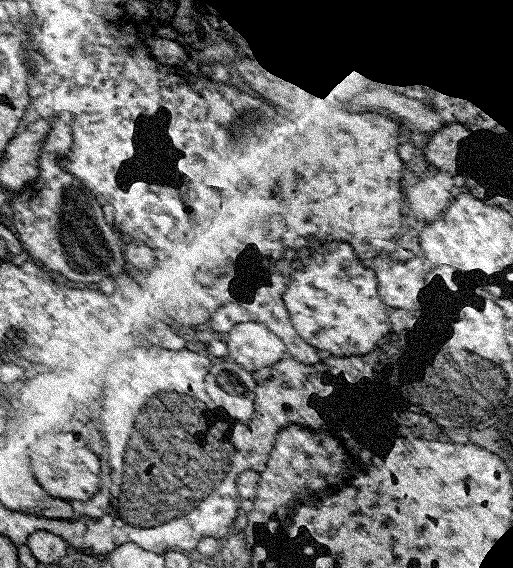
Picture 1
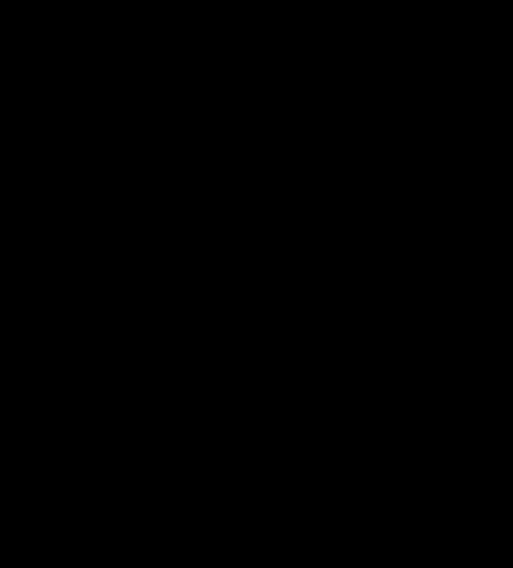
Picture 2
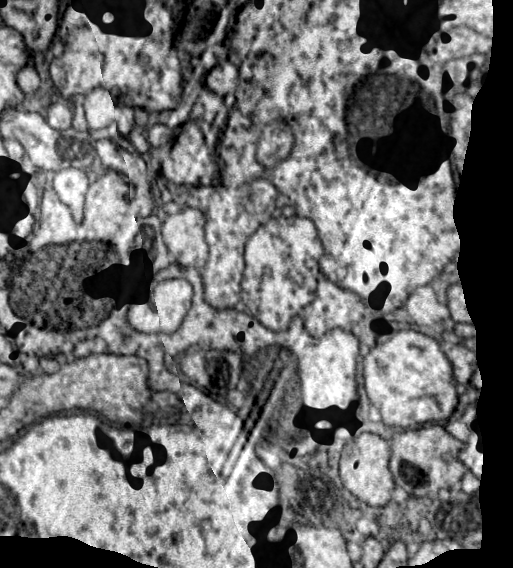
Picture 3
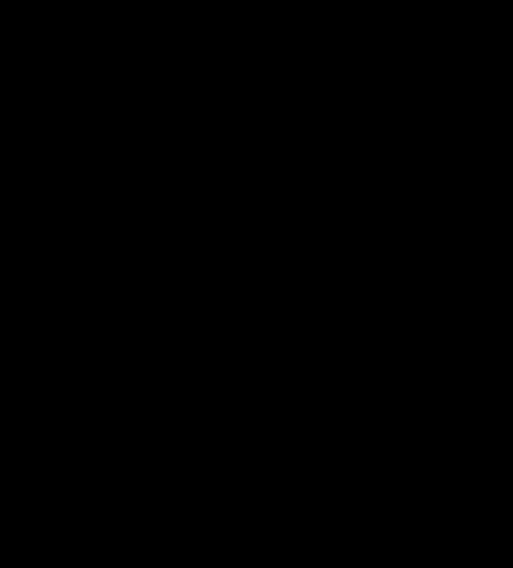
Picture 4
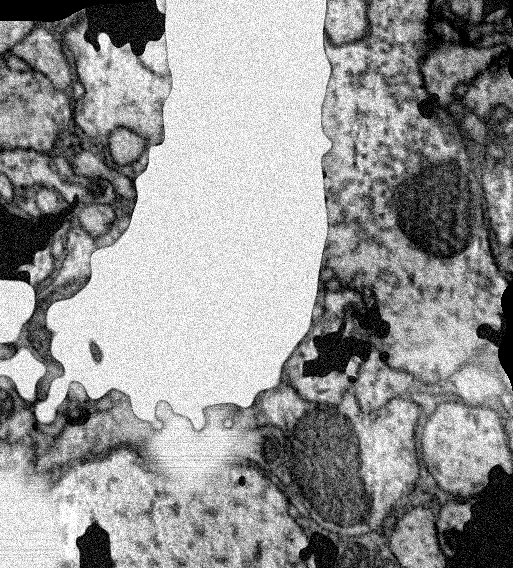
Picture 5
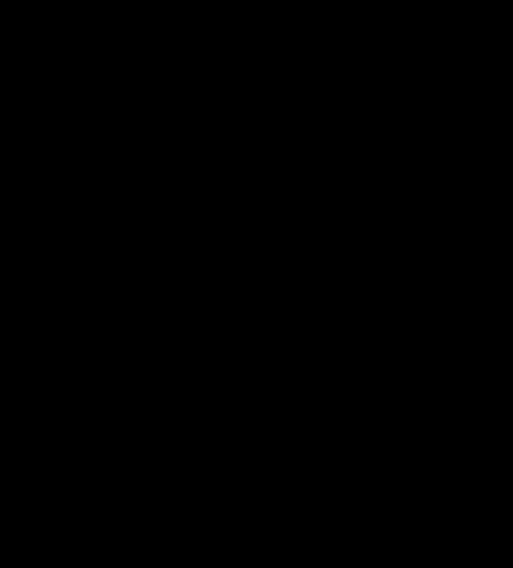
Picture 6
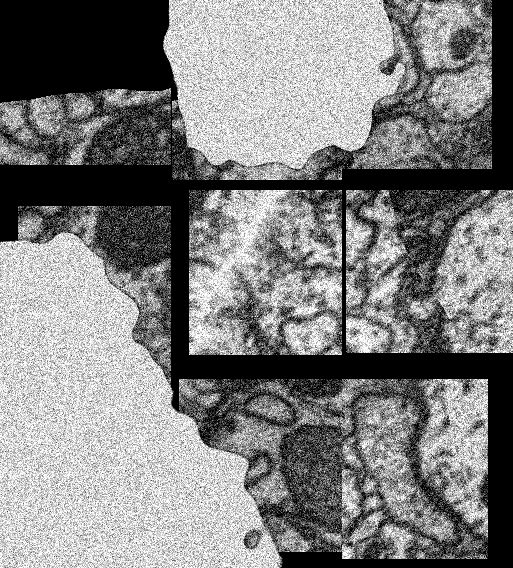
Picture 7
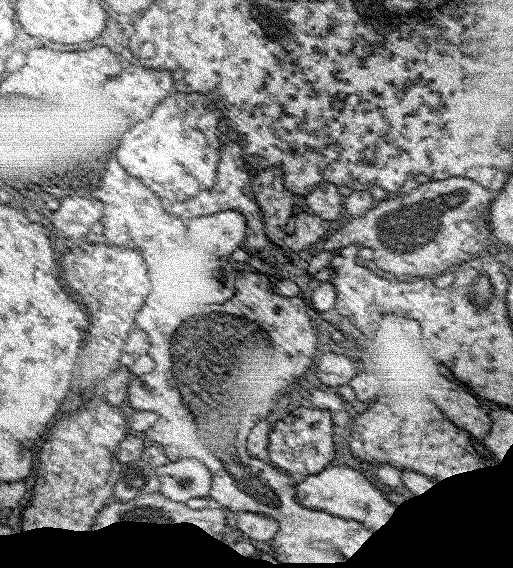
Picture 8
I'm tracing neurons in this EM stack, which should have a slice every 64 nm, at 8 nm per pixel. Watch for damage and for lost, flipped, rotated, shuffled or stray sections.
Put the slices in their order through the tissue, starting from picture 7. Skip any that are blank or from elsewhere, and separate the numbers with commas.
7, 3, 5, 1, 8

